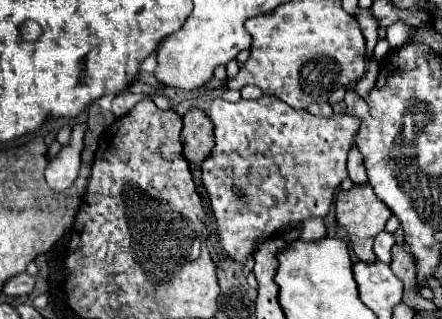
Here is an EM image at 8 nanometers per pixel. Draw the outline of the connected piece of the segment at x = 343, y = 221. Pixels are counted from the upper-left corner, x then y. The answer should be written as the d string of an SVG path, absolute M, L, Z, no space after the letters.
M368 184L352 186L350 190L340 192L336 198L336 222L342 230L346 230L346 236L352 242L352 250L358 256L358 260L362 260L366 264L376 262L372 242L374 242L376 234L384 230L384 224L390 216L392 216L392 212L384 206L384 202L380 198L376 198L374 190Z

